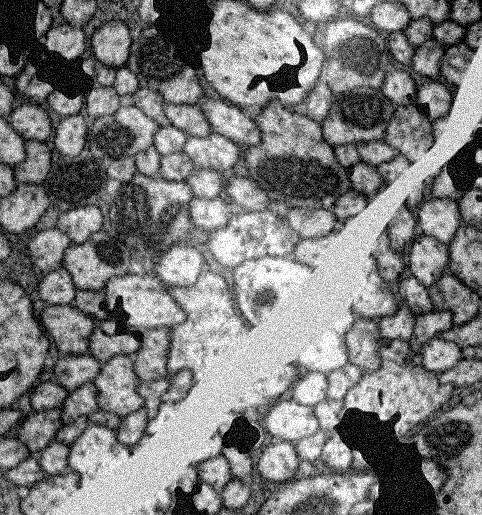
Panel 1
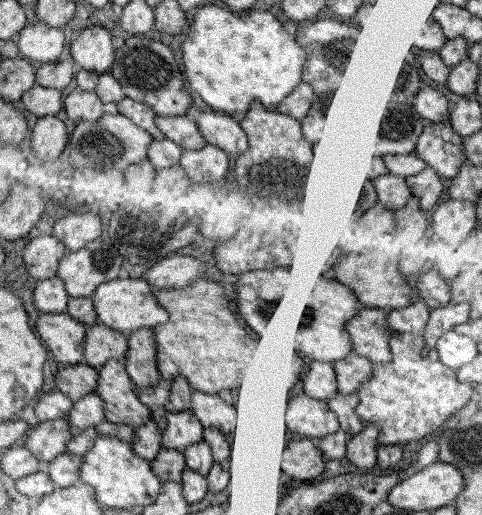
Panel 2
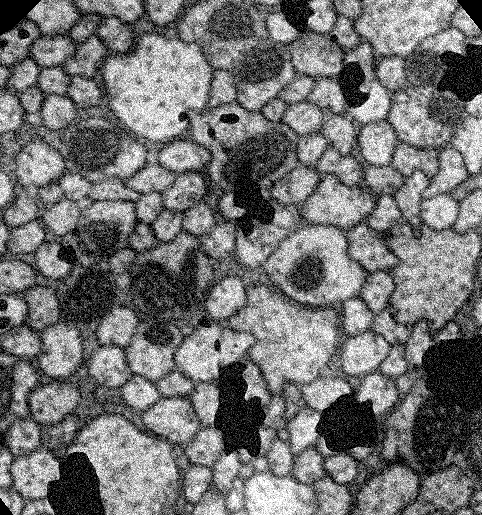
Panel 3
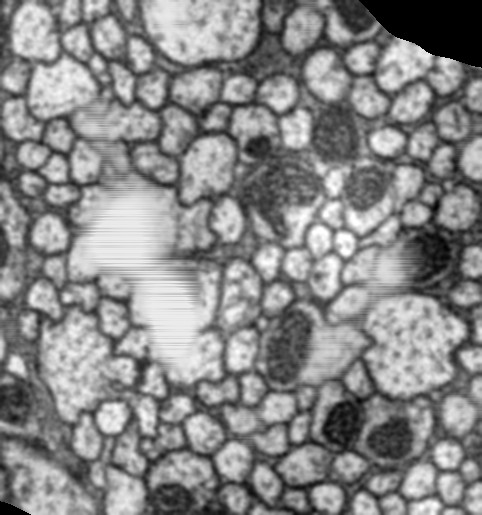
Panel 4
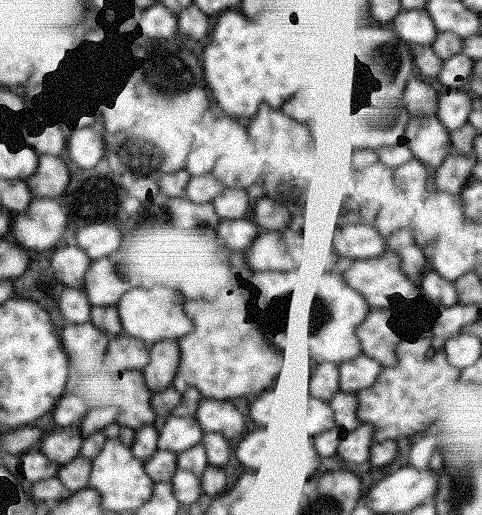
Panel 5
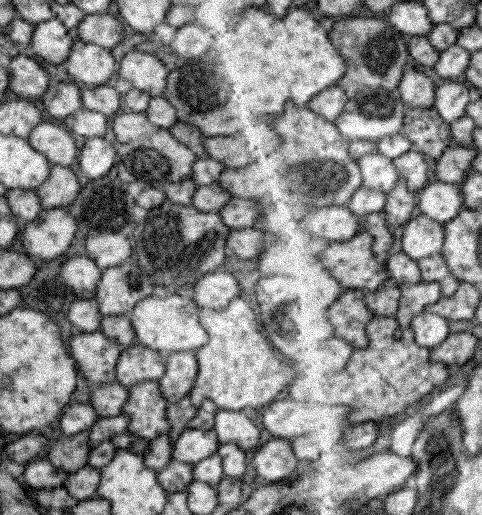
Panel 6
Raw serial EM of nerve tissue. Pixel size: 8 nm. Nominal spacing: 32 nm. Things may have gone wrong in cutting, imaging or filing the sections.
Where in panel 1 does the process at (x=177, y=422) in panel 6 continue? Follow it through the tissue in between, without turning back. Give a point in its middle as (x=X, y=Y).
(x=153, y=391)

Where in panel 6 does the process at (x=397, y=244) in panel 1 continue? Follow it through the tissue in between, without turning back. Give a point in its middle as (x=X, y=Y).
(x=401, y=206)

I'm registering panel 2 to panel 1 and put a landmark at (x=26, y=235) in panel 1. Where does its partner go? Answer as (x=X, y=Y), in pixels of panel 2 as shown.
(x=18, y=243)

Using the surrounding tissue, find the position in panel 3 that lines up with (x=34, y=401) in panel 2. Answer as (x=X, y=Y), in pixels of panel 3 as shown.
(x=178, y=492)

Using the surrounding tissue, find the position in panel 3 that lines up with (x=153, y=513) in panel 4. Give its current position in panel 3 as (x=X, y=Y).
(x=466, y=110)

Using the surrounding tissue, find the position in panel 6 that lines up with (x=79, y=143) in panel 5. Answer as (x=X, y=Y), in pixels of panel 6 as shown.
(x=89, y=153)

